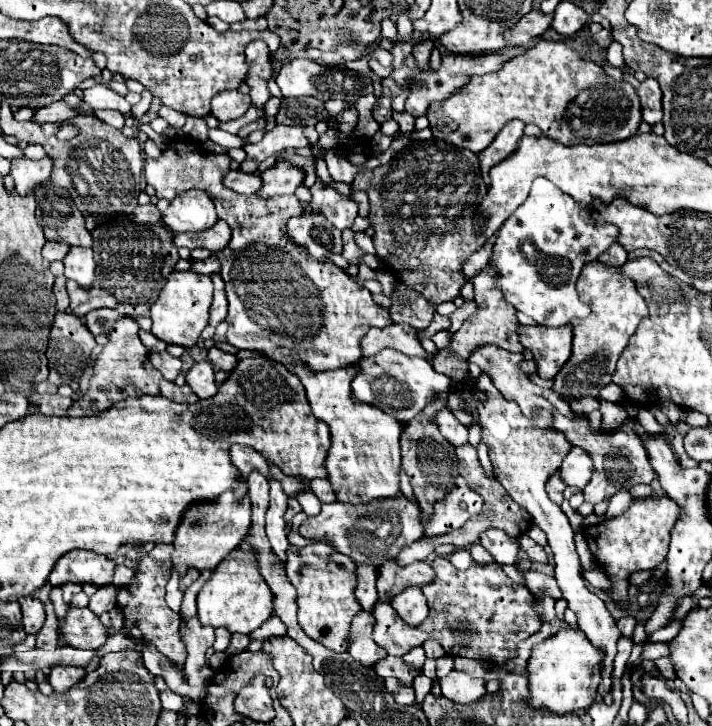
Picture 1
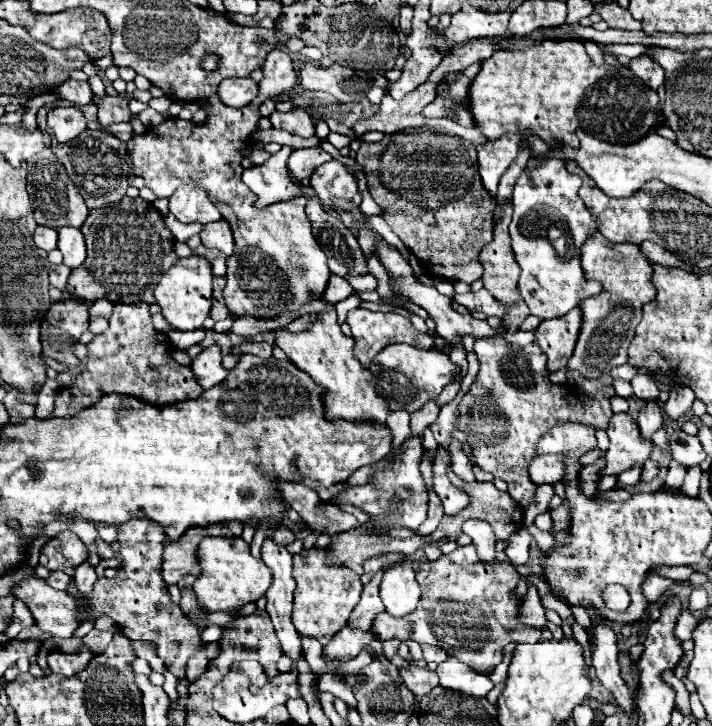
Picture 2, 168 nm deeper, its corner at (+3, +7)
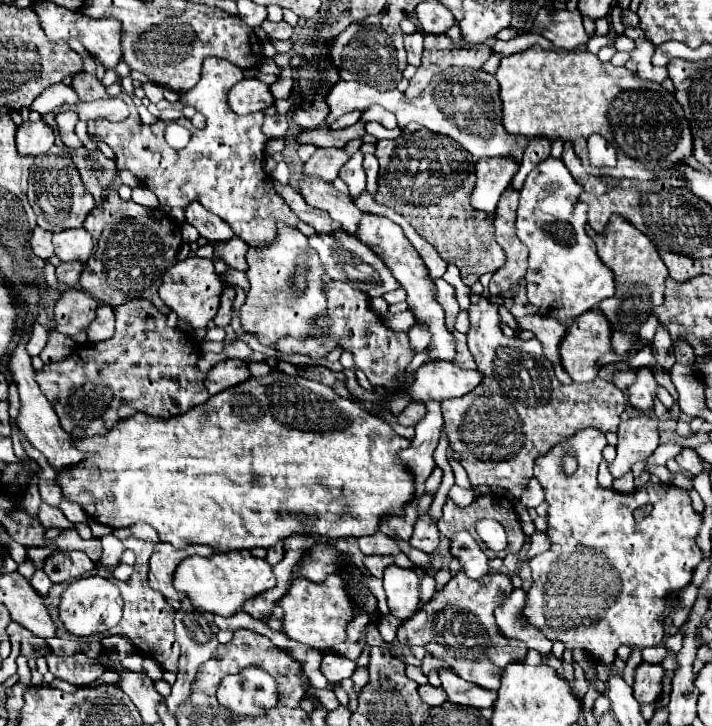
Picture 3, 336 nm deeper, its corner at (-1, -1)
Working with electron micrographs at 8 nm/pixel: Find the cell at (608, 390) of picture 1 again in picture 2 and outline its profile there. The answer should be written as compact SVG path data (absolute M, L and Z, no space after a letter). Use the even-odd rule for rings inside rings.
M627 363L614 368L611 371L611 375L612 377L618 377L626 381L631 381L633 377L637 374L637 370L637 367L633 367Z

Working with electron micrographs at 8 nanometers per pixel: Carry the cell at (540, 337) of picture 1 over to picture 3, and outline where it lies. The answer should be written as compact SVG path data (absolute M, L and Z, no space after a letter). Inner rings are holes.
M590 309L588 313L582 313L580 317L574 319L574 323L570 325L570 329L566 331L566 335L560 341L560 359L562 359L562 367L564 371L572 377L574 383L586 383L592 381L602 365L608 363L616 363L620 361L612 349L608 349L608 337L610 337L610 329L608 329L608 321L604 321L604 315L598 309Z

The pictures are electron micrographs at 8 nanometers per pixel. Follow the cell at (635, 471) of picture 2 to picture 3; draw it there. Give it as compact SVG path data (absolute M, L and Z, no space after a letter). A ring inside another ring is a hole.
M666 443L666 445L658 445L658 449L646 459L646 467L650 465L666 465L668 459L672 459L676 453L680 453L682 445L678 443Z

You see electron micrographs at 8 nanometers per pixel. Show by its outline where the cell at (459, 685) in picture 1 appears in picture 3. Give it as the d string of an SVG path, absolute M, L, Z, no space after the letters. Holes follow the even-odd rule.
M442 669L440 671L442 687L448 693L448 699L456 705L470 705L470 707L492 707L496 701L496 691L472 685L470 681L464 681L458 677L452 669Z

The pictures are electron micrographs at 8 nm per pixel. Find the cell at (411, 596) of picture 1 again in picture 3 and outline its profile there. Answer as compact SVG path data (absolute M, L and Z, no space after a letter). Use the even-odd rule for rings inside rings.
M390 565L384 571L384 591L390 613L402 621L410 619L420 603L420 579L414 569Z

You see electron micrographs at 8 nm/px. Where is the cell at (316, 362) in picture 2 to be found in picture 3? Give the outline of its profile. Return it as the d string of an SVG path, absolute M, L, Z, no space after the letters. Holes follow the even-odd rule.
M284 223L278 225L278 237L274 243L262 245L262 247L250 247L248 251L248 281L250 289L246 293L246 301L240 309L240 319L246 333L256 333L260 343L266 347L276 347L278 339L282 337L324 337L326 329L318 325L318 319L326 315L326 293L324 293L324 267L320 265L318 253L308 245L306 235L302 235L298 229L292 229ZM304 265L306 269L306 287L300 297L294 295L294 273L296 267Z

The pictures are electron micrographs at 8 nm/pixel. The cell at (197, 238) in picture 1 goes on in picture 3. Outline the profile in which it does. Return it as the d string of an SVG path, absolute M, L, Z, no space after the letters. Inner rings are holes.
M232 237L226 243L212 243L212 247L220 253L220 257L226 261L228 267L234 267L240 271L248 269L248 263L246 263L248 245L240 237Z

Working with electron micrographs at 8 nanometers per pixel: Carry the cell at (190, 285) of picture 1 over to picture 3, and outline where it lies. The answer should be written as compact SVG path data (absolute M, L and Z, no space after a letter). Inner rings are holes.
M188 257L184 261L178 261L166 275L158 289L160 299L166 307L174 309L180 321L190 325L192 329L206 329L208 321L214 319L220 305L222 295L222 283L218 279L218 273L214 269L214 263L204 257Z

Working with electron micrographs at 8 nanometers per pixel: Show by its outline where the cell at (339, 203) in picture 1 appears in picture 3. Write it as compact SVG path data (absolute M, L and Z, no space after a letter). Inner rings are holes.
M354 153L350 161L340 169L340 179L348 185L352 197L358 197L366 189L366 173L362 169L362 153Z

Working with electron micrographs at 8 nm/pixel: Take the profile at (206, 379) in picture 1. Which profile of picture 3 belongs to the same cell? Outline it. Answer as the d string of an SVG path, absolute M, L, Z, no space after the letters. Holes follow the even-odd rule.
M222 359L208 371L204 385L210 395L216 395L228 387L238 385L240 381L246 381L248 377L250 371L242 359Z

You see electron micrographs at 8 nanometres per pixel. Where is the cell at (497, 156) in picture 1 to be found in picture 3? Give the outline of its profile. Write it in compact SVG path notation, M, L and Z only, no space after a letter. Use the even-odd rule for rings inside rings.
M490 157L476 161L476 189L472 193L472 205L486 213L494 213L498 197L510 185L518 171L514 157Z

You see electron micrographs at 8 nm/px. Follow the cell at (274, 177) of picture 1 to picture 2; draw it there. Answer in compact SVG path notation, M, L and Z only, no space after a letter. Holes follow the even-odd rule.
M314 147L314 149L298 149L288 159L288 171L292 173L292 177L296 181L302 181L302 179L310 177L316 167L320 167L322 163L326 163L330 159L332 157L324 149L320 149L320 147Z

